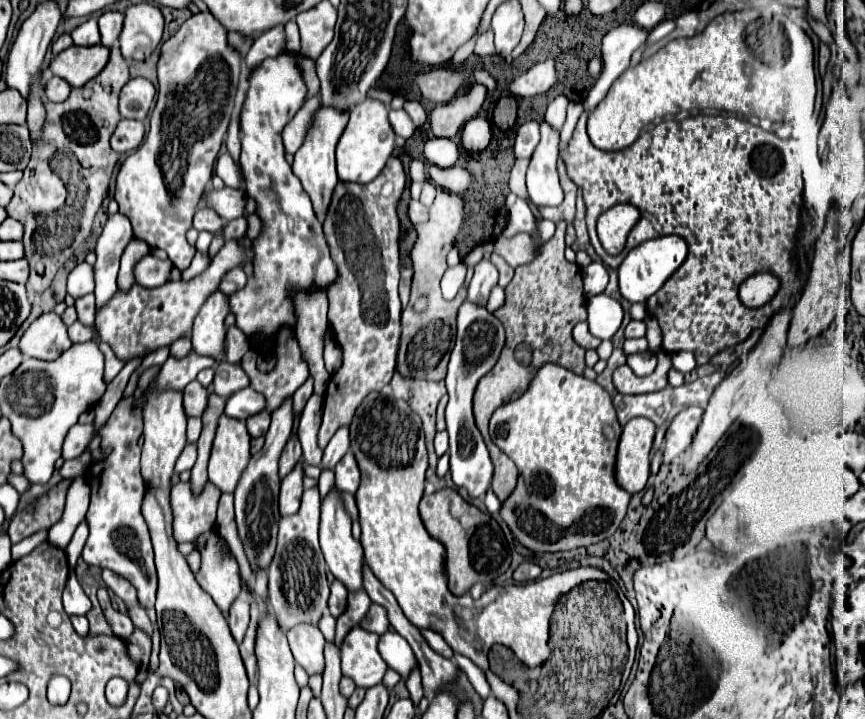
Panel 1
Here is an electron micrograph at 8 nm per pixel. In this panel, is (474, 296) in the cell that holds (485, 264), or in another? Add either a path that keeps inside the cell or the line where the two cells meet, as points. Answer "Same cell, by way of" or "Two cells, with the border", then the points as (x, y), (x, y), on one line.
Same cell, by way of (475, 289)

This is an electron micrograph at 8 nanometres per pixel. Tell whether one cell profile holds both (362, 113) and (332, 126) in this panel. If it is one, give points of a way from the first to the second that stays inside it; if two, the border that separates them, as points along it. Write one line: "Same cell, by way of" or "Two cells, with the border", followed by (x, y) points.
Two cells, with the border (339, 182), (336, 171), (335, 150), (348, 124), (351, 113), (350, 109)

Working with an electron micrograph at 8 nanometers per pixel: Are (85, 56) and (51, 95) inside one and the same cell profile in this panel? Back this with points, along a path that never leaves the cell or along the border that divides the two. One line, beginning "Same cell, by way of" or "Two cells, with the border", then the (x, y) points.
Two cells, with the border (49, 75), (59, 77), (60, 79), (64, 79), (64, 81), (66, 81), (66, 83), (69, 83), (70, 87), (73, 88)

